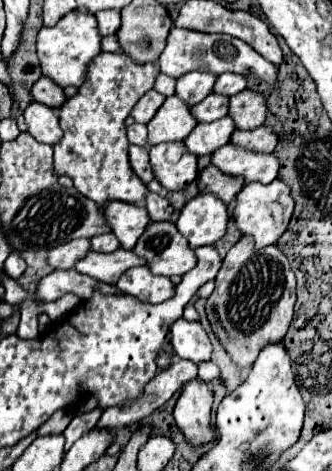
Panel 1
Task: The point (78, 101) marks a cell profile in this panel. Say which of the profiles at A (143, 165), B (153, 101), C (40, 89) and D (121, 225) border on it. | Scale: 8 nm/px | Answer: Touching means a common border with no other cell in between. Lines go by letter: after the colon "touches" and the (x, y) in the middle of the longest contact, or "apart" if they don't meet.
A: touches (132, 167)
B: touches (138, 100)
C: touches (63, 104)
D: touches (124, 201)

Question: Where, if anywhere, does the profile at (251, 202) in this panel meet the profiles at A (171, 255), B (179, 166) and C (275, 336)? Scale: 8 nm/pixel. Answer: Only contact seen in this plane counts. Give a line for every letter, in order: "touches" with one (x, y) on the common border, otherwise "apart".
A: apart
B: apart
C: touches (254, 242)

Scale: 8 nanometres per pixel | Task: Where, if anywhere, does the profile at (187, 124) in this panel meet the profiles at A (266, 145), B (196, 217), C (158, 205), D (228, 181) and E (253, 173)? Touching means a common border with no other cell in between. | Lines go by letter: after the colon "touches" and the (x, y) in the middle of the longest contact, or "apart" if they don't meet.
A: apart
B: apart
C: apart
D: apart
E: apart

